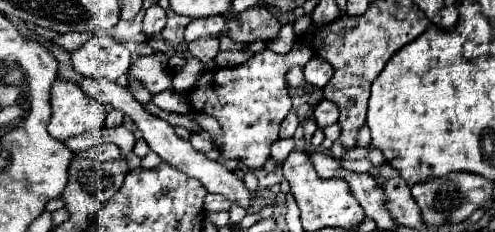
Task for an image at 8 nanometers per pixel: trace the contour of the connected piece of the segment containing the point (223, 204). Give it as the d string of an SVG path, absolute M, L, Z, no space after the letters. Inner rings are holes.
M206 194L204 198L204 210L206 212L218 212L218 210L228 210L230 208L230 200L224 198L222 194Z

